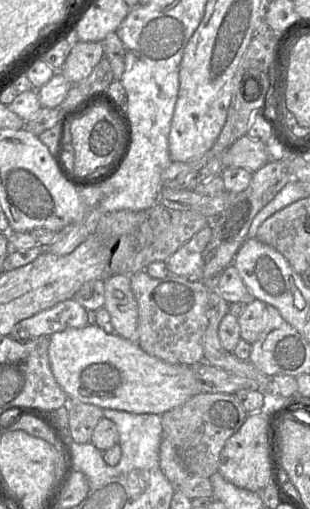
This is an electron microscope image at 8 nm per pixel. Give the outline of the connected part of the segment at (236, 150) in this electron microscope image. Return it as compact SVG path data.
M244 135L237 139L233 144L231 144L225 151L222 152L222 163L223 167L239 167L247 169L251 172L256 172L261 167L263 167L269 161L275 161L270 159L270 153L268 150L268 145L261 141L260 139L253 139L247 135Z

